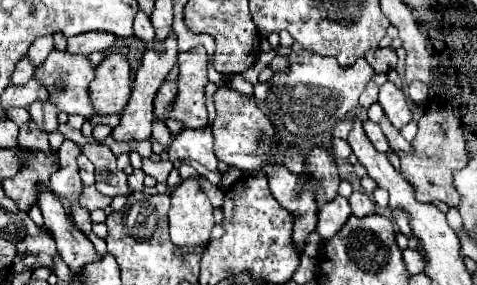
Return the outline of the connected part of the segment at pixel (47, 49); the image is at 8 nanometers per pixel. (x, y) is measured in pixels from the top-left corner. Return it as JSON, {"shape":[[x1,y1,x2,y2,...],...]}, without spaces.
{"shape":[[38,38,36,42,32,42,28,50,28,60,32,62,32,66,40,66,40,62,44,62,44,58,52,52,52,48,54,48,52,38]]}

